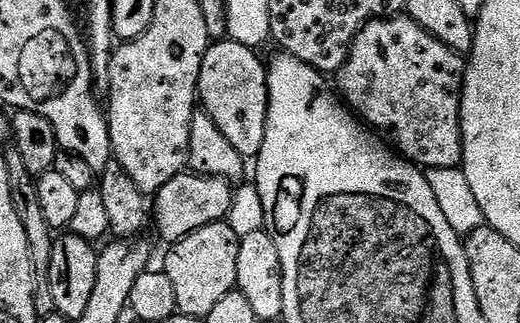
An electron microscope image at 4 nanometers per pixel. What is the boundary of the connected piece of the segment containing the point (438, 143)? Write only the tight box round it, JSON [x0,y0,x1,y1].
[337,18,464,170]

